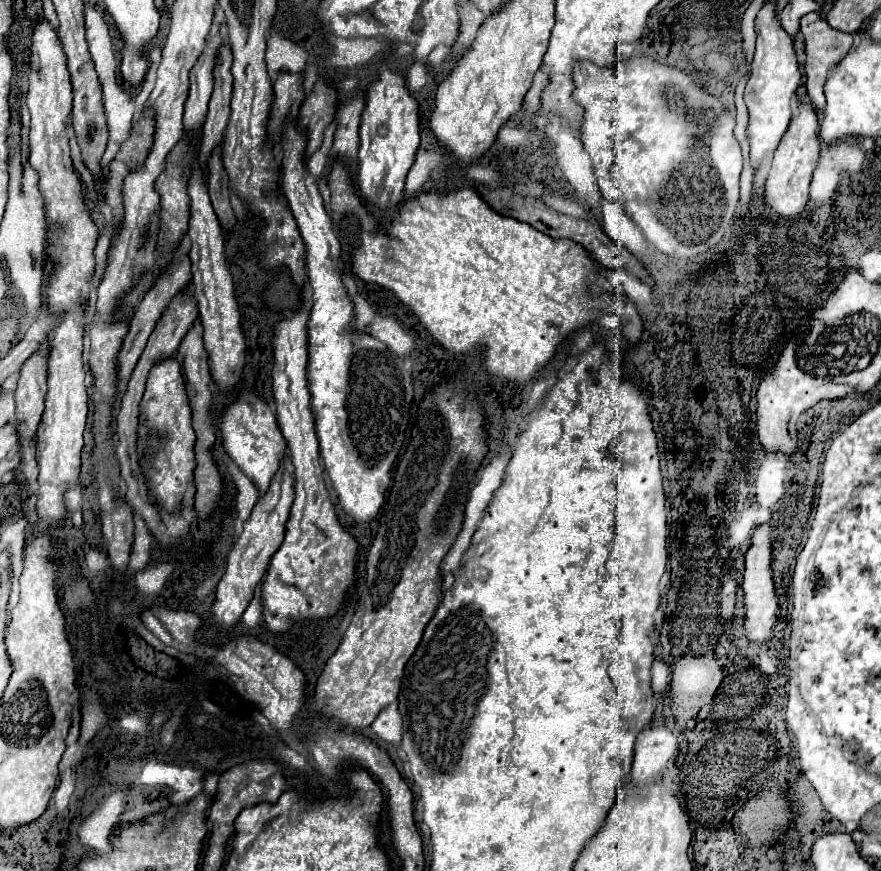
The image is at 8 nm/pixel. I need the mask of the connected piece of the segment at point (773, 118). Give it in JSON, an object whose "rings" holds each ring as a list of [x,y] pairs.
{"rings":[[[766,1],[756,17],[756,55],[752,61],[752,77],[746,85],[744,99],[750,113],[750,163],[752,167],[768,167],[772,155],[786,133],[792,115],[792,97],[800,83],[800,69],[792,45],[792,37],[780,27],[776,15],[776,1]]]}

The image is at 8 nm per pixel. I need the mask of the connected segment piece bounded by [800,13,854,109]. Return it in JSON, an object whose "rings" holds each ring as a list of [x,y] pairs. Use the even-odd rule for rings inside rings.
{"rings":[[[806,13],[800,19],[800,31],[804,33],[804,39],[806,39],[806,65],[804,65],[804,69],[806,69],[806,79],[808,79],[806,81],[808,95],[818,109],[824,109],[824,105],[826,105],[824,81],[826,81],[830,69],[836,67],[836,63],[850,51],[854,37],[850,33],[842,33],[842,31],[836,31],[834,27],[830,27],[828,21],[820,17],[820,13]]]}

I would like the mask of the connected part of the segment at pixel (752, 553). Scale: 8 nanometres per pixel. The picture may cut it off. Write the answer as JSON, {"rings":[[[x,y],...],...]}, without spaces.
{"rings":[[[764,523],[756,529],[752,537],[752,547],[746,553],[746,571],[744,571],[744,607],[746,607],[746,637],[756,643],[766,643],[774,633],[776,623],[776,611],[778,611],[778,597],[774,595],[774,583],[772,583],[772,537],[776,529],[772,523]]]}

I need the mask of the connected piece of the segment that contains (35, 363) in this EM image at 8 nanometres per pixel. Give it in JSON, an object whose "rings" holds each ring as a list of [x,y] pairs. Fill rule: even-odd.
{"rings":[[[36,351],[32,353],[18,377],[18,387],[16,387],[16,419],[20,423],[18,433],[20,433],[20,443],[22,449],[28,449],[34,445],[36,429],[44,413],[44,397],[46,397],[46,379],[48,379],[48,351]]]}

